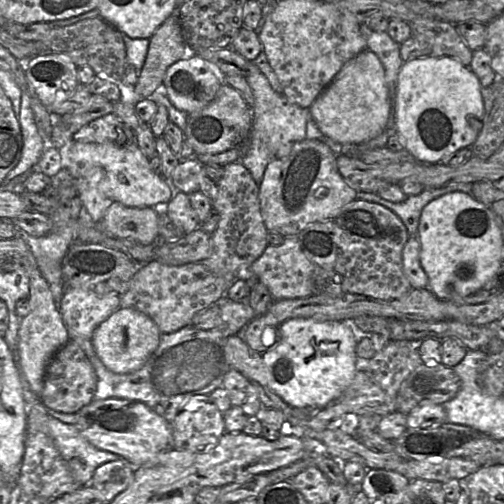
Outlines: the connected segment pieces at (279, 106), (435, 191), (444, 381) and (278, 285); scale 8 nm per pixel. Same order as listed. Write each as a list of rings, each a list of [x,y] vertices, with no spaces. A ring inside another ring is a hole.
[[[254,63],[245,79],[254,96],[253,124],[247,141],[240,146],[240,151],[243,152],[240,162],[249,170],[255,182],[260,185],[269,163],[285,157],[294,143],[306,139],[306,126],[311,116],[309,109],[291,103],[284,95],[275,92]]]
[[[450,185],[441,188],[425,188],[422,193],[414,196],[407,196],[406,200],[400,203],[390,202],[381,198],[376,193],[369,192],[357,192],[356,199],[377,203],[390,209],[402,220],[407,228],[409,236],[417,236],[418,223],[423,208],[430,201],[435,199],[436,195],[449,191]]]
[[[421,364],[402,383],[396,396],[396,411],[408,415],[416,407],[444,404],[456,396],[460,386],[453,367]]]
[[[286,237],[280,246],[268,245],[252,264],[251,272],[258,276],[275,300],[306,298],[314,295],[316,265],[305,255],[297,237]]]

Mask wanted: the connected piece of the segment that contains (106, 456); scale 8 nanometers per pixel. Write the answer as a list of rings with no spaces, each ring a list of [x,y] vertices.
[[[48,409],[49,433],[74,479],[82,486],[91,483],[95,470],[102,464],[121,457],[92,445],[76,426],[79,413],[62,413]]]

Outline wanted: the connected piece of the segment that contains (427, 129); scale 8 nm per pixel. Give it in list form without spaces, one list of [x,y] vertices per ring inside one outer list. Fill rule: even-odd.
[[[427,56],[403,63],[397,78],[395,132],[413,159],[424,164],[441,163],[457,150],[471,147],[482,128],[483,117],[480,82],[459,60]]]

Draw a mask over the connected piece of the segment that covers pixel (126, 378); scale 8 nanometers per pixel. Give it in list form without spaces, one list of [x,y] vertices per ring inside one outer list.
[[[189,324],[175,332],[163,333],[160,343],[145,365],[130,373],[118,374],[107,369],[98,356],[93,356],[92,365],[98,377],[95,400],[119,398],[140,401],[172,423],[186,402],[194,395],[211,394],[216,388],[223,386],[225,374],[231,369],[225,355],[227,335],[219,328],[202,330]]]

